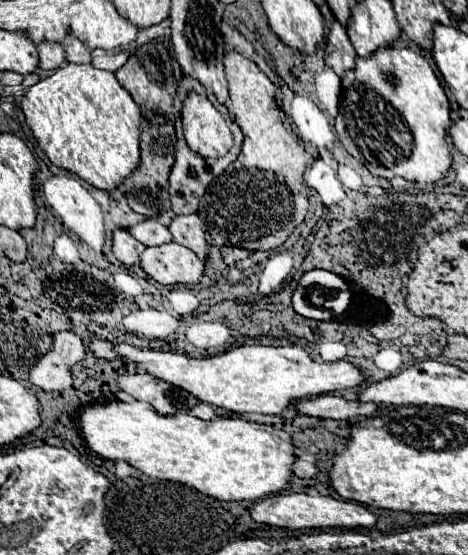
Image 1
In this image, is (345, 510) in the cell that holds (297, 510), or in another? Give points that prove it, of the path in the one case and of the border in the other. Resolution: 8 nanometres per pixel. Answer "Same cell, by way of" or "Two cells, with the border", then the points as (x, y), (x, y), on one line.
Same cell, by way of (321, 510)

